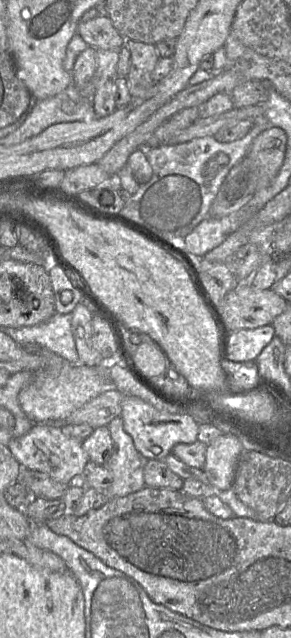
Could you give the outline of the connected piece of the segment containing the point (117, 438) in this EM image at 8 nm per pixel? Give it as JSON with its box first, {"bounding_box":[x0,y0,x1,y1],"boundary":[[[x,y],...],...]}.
{"bounding_box":[105,417,148,499],"boundary":[[[116,417],[107,425],[112,438],[112,455],[106,466],[112,473],[113,481],[110,488],[105,493],[108,499],[124,497],[131,493],[137,492],[145,487],[144,482],[144,467],[148,462],[134,446],[131,436],[126,433],[123,427],[122,418]]]}

